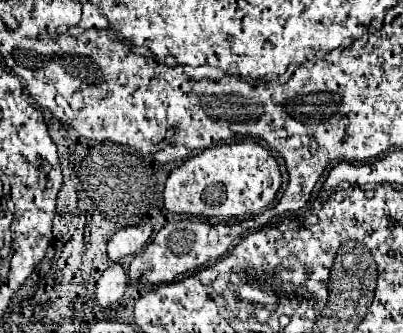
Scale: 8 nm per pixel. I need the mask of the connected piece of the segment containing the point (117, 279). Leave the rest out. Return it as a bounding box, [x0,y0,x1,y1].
[95,264,128,306]

